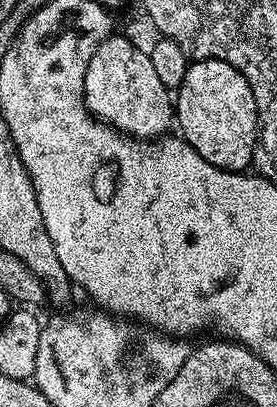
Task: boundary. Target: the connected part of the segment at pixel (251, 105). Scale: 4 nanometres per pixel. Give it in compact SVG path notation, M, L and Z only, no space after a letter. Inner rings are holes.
M208 59L207 61L191 61L184 75L184 83L176 90L176 125L182 140L187 141L208 163L221 169L246 171L251 168L254 159L254 146L258 143L258 108L252 95L252 87L248 87L248 79L223 61Z

